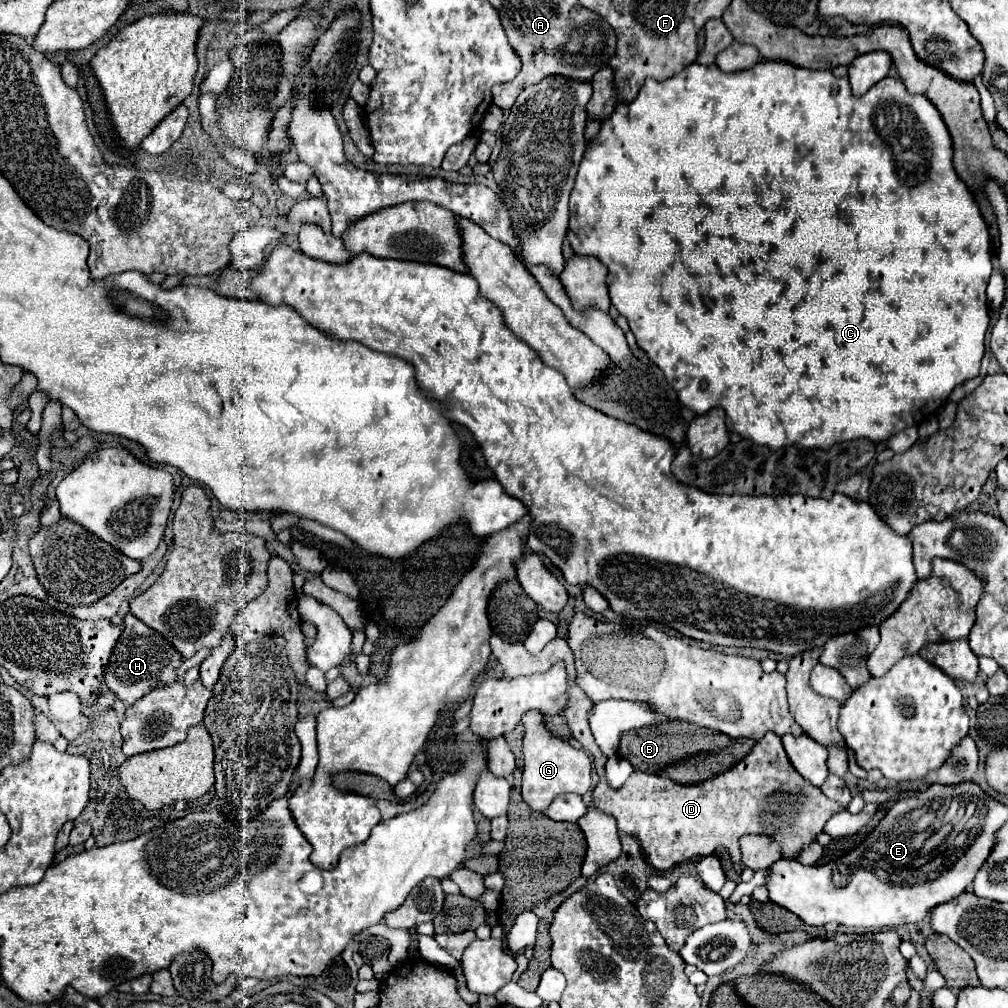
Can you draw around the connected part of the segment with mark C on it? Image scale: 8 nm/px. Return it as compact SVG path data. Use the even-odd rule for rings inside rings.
M760 61L752 69L746 71L734 71L724 73L718 69L718 65L700 65L692 63L680 73L676 73L670 79L654 81L648 79L634 101L616 105L616 113L612 117L606 117L602 121L602 127L598 135L588 143L588 149L582 157L582 163L578 167L576 183L570 195L570 229L568 229L568 241L572 245L572 251L580 257L596 257L600 263L608 269L608 289L610 289L610 301L612 305L624 315L630 323L632 333L636 335L638 345L646 351L646 355L664 371L666 381L676 389L676 395L682 405L692 409L696 415L704 415L714 405L724 407L726 411L726 425L730 431L738 433L744 439L754 441L756 445L766 445L770 449L780 449L786 445L800 445L804 449L822 447L828 449L836 441L852 441L852 439L870 439L874 443L886 441L890 435L898 433L900 429L908 425L918 425L926 419L932 411L944 405L948 395L958 387L960 383L978 377L980 363L986 349L986 331L988 331L988 303L986 303L986 285L992 275L992 251L990 251L990 233L988 225L970 193L970 189L960 181L958 173L952 167L952 141L950 133L936 111L936 107L922 95L910 95L906 91L906 105L904 105L904 91L900 79L886 77L880 83L876 83L868 93L862 97L854 97L850 93L850 85L846 77L836 77L832 71L810 71L804 67L796 67L786 61Z

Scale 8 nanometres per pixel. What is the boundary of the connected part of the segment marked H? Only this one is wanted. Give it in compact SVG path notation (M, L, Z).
M128 613L124 617L124 625L126 625L126 629L122 631L122 635L112 651L104 681L106 681L108 689L114 691L120 701L124 701L126 705L132 705L140 697L150 693L152 689L158 689L160 685L172 685L176 681L176 669L182 665L184 659L158 631L150 629L134 615Z

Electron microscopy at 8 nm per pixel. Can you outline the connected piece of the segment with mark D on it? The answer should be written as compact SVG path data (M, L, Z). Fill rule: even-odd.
M492 635L492 653L508 677L542 673L548 671L554 663L566 663L572 685L566 711L560 713L560 717L566 719L568 727L572 729L572 737L594 757L600 781L592 791L590 807L612 815L618 821L618 831L638 837L646 863L656 871L670 871L678 863L694 857L714 855L718 849L726 849L732 863L738 865L738 839L746 833L768 833L768 837L780 845L782 859L796 859L798 853L816 841L816 837L824 831L824 823L832 815L840 813L840 809L844 809L838 801L828 799L820 787L804 781L804 777L792 769L792 763L788 761L788 755L784 753L782 741L776 733L766 733L736 767L704 783L678 785L660 775L634 773L626 785L612 789L608 787L605 777L607 757L596 745L588 725L594 703L584 697L578 685L574 685L576 663L566 639L556 637L538 655L530 655L522 643L506 643L498 635Z

